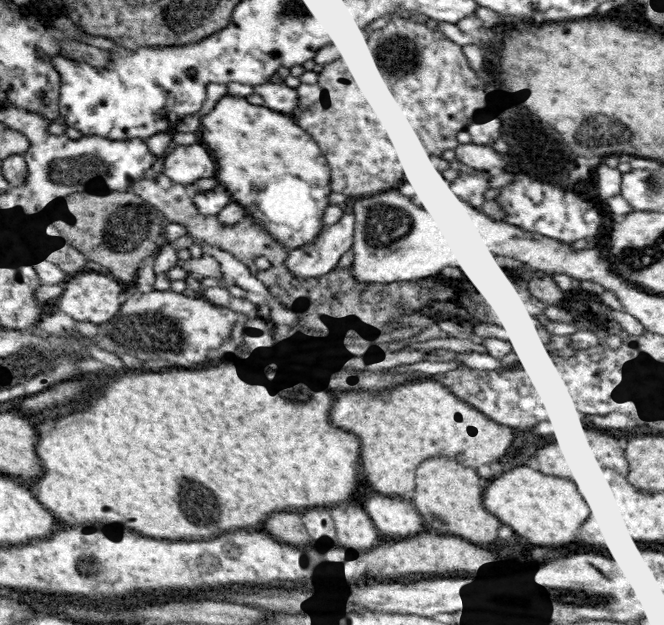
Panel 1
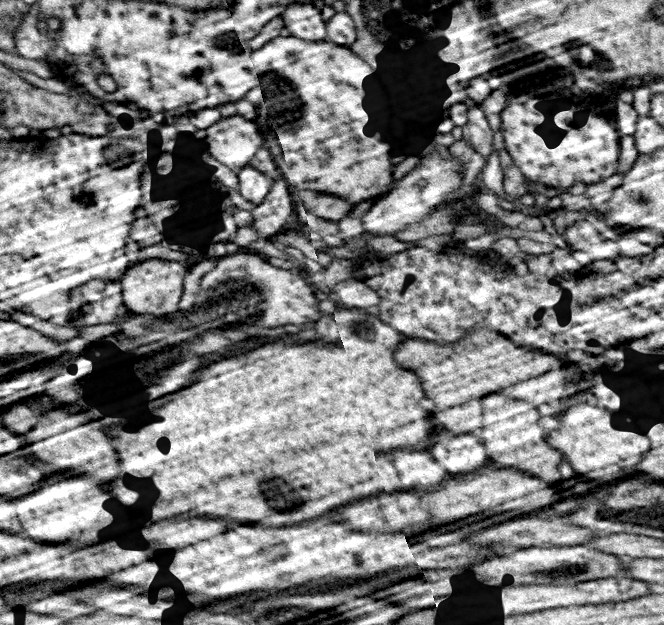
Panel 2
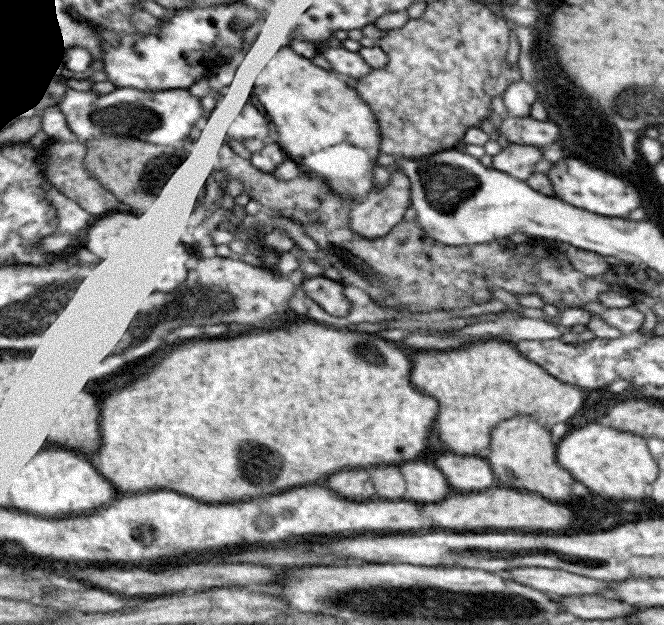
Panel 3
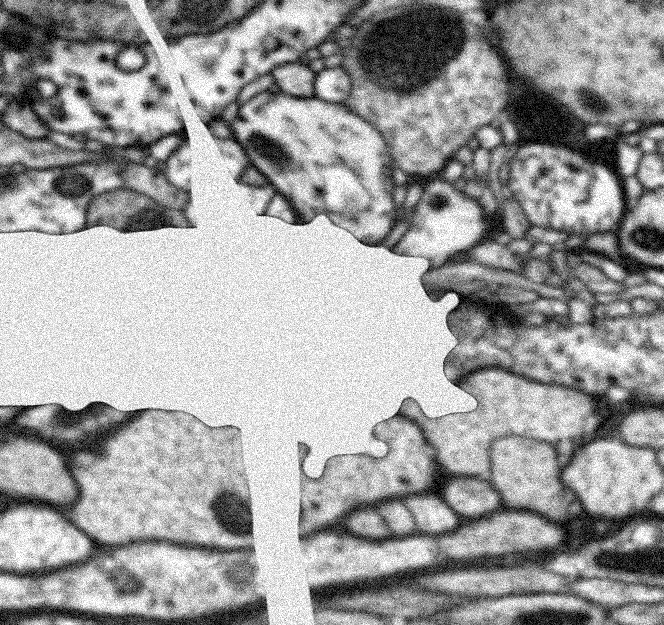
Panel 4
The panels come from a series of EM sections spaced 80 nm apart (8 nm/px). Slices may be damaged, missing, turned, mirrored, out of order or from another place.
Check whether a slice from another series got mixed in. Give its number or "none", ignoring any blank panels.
none

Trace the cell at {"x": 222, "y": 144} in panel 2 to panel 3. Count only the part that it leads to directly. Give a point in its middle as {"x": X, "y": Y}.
{"x": 245, "y": 122}

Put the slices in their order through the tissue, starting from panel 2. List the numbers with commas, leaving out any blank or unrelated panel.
2, 4, 1, 3

